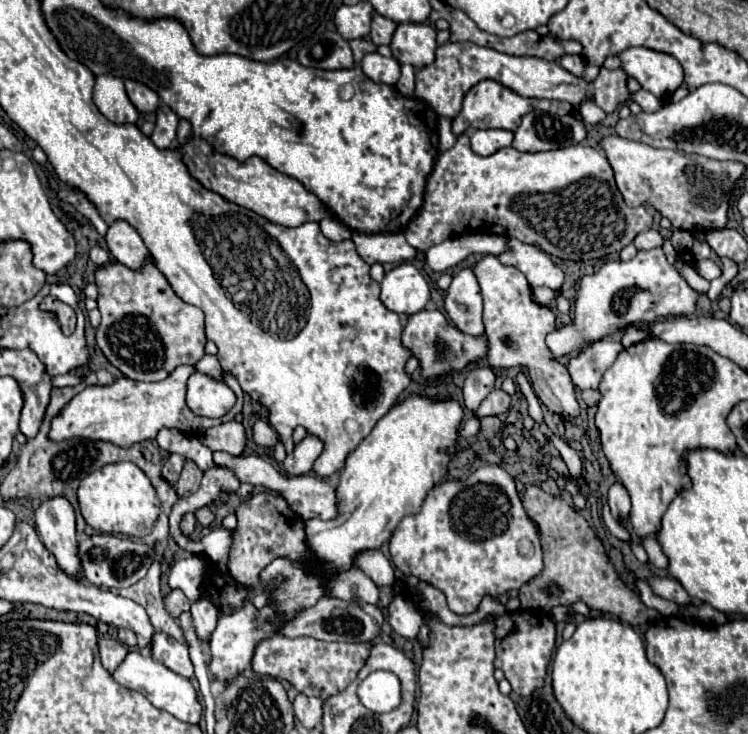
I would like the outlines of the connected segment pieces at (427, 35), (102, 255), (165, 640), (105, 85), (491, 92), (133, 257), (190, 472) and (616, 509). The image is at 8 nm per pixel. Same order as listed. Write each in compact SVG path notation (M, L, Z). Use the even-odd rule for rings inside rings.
M398 24L390 50L400 64L410 64L414 68L428 66L434 62L436 30L428 24Z
M95 246L89 251L89 259L100 267L109 262L109 255L102 247Z
M154 632L152 634L152 658L156 662L162 662L164 666L168 666L172 672L192 678L194 676L194 668L188 656L188 648L180 642L176 642L172 636L164 634L164 632Z
M98 76L94 84L94 104L98 110L116 124L134 124L138 110L124 90L124 82L116 76Z
M482 80L476 86L472 86L472 90L468 90L468 94L464 96L462 110L452 120L452 132L462 134L468 128L484 128L484 130L486 128L504 128L504 130L514 132L516 126L520 126L520 118L528 112L532 112L530 98L522 98L494 80Z
M114 222L108 228L106 244L110 248L110 254L116 258L116 262L128 266L130 270L140 270L144 262L150 258L148 248L144 246L140 234L128 224L128 222Z
M186 458L182 474L180 474L180 480L176 482L178 498L186 498L186 496L194 494L200 488L200 480L202 480L202 470L192 460Z
M616 482L614 486L610 486L608 490L608 506L610 512L614 516L614 520L626 520L630 514L630 496L624 490L624 486L620 482Z

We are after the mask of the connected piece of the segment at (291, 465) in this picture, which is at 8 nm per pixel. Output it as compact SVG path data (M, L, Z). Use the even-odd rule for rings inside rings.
M308 434L302 442L298 442L294 446L294 452L286 456L286 460L284 460L286 474L290 474L290 476L308 474L314 466L314 460L322 454L322 450L324 450L324 442L320 442L320 438Z

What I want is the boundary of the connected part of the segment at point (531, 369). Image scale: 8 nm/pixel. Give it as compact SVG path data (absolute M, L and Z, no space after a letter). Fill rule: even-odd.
M484 256L478 262L478 284L484 298L484 328L490 338L496 338L496 342L490 342L488 366L502 370L520 366L530 376L534 394L548 408L548 412L564 418L576 418L580 414L580 406L574 396L570 374L560 360L552 358L544 342L546 334L556 328L554 314L546 306L534 302L532 288L524 274L514 266L500 264L496 256Z

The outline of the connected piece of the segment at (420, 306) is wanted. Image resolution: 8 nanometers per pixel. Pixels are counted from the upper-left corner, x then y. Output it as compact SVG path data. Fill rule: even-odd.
M406 262L390 270L380 282L380 300L384 306L398 314L416 314L424 310L430 300L430 288L420 270Z

